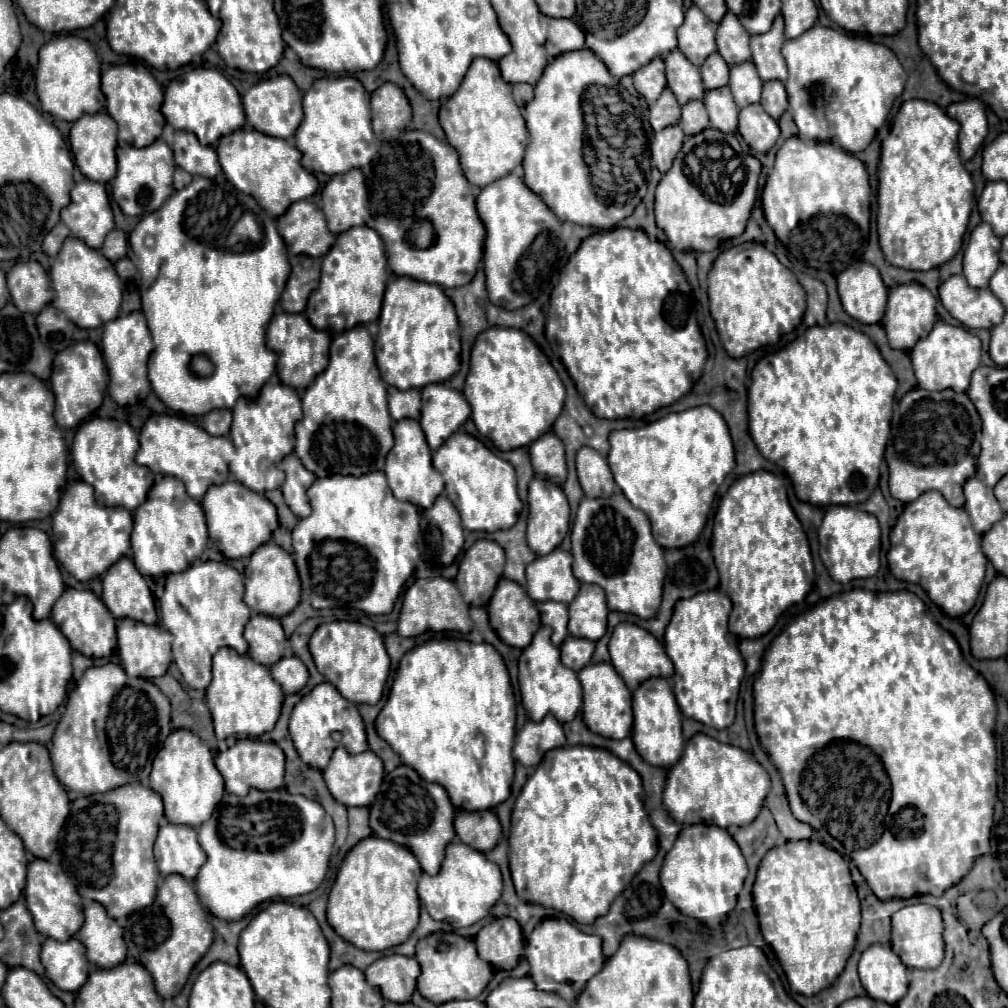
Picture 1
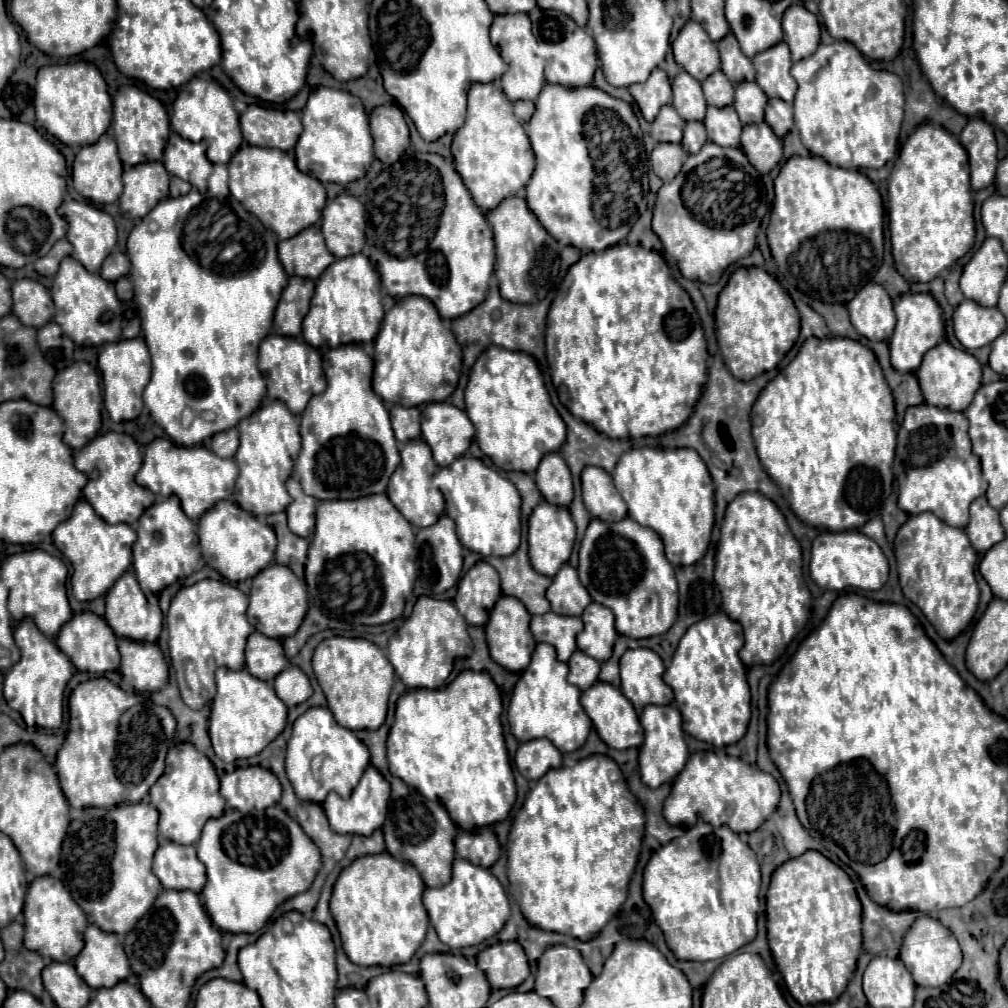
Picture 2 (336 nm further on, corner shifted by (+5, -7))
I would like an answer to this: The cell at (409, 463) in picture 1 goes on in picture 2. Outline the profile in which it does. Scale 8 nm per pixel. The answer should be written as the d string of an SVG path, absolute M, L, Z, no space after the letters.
M411 440L403 446L401 450L401 464L393 472L389 486L387 486L387 496L393 502L393 506L415 526L415 528L427 528L439 520L439 516L445 512L445 500L439 490L433 486L433 474L437 472L437 464L431 456L431 448L427 448L425 440Z

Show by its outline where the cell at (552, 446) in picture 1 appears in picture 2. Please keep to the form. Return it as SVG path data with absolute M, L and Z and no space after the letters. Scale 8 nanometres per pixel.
M551 452L543 456L537 472L535 482L539 492L549 504L555 506L569 506L573 500L573 480L571 472L559 452Z

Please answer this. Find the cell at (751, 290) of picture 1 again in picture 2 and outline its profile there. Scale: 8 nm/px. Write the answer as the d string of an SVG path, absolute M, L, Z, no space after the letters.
M739 268L719 294L715 310L717 344L725 366L739 380L751 380L777 368L799 338L799 312L791 296L763 268Z

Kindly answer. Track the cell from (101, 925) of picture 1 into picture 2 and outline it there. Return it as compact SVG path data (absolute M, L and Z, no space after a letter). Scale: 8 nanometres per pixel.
M91 924L85 930L85 948L75 958L75 968L89 988L113 988L131 974L119 936Z

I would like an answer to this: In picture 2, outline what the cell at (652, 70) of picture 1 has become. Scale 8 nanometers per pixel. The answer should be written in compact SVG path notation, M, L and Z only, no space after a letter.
M655 68L655 72L651 72L647 82L629 86L629 92L637 102L643 118L647 122L653 122L659 108L671 102L671 80L665 74L665 70Z

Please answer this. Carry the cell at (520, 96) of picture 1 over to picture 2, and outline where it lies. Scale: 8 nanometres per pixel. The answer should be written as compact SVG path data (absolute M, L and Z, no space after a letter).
M519 100L515 102L515 116L521 124L527 124L535 112L535 104L531 100Z

